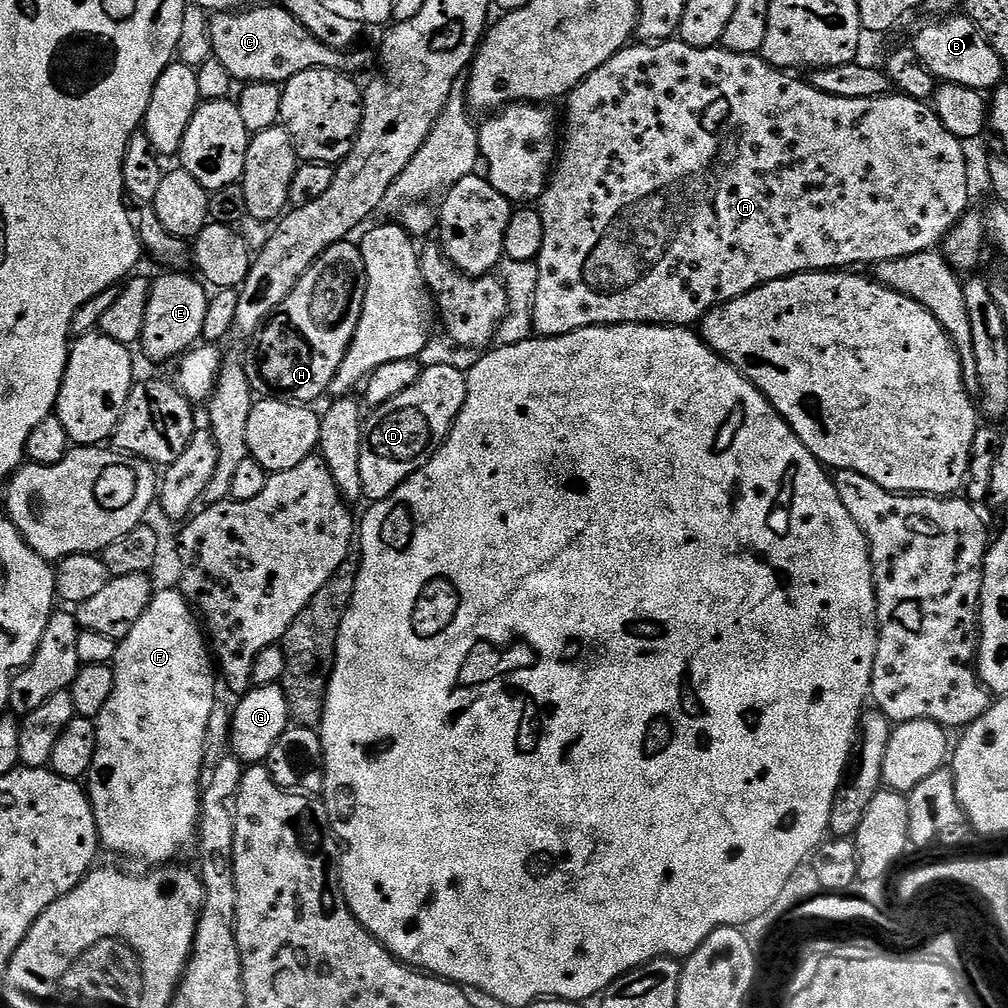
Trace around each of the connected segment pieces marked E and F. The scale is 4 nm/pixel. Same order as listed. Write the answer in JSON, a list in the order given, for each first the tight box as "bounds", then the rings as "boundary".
[{"bounds":[139,270,210,361],"boundary":[[[168,270],[160,274],[164,276],[151,281],[152,289],[146,306],[146,322],[142,326],[139,347],[144,348],[145,354],[152,360],[175,361],[201,343],[206,326],[210,292],[195,275],[192,277],[187,276],[188,274],[184,270]]]},{"bounds":[86,588,218,866],"boundary":[[[164,588],[161,592],[159,589],[138,622],[134,622],[124,639],[117,643],[116,658],[111,665],[114,690],[110,694],[110,702],[106,702],[94,718],[96,753],[86,777],[88,801],[92,803],[101,845],[132,860],[145,860],[148,866],[164,866],[175,861],[176,855],[195,836],[197,839],[202,824],[207,727],[218,701],[218,672],[209,641],[184,593],[172,588]]]}]

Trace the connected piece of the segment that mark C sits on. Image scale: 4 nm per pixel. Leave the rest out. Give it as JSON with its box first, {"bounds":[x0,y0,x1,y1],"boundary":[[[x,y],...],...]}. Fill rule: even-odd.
{"bounds":[209,3,372,86],"boundary":[[[275,3],[272,4],[264,4],[261,8],[253,6],[231,12],[218,12],[209,19],[212,55],[218,62],[222,62],[222,66],[226,66],[226,70],[230,70],[233,81],[250,84],[270,82],[283,86],[290,78],[294,78],[294,74],[302,74],[306,70],[332,68],[335,72],[357,74],[356,72],[362,71],[371,62],[372,56],[368,52],[341,50],[326,46],[326,42],[314,38],[314,34],[310,30],[306,30],[306,26],[302,26],[298,22],[298,18],[294,18],[294,14],[290,14]]]}

